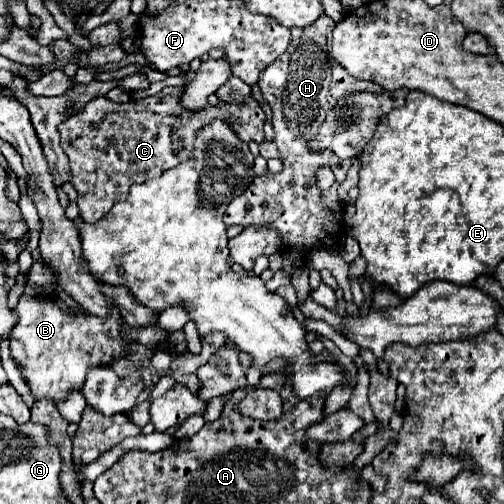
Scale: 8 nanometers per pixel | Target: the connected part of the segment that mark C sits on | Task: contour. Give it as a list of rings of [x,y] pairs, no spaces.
[[[164,88],[160,90],[158,94],[154,96],[148,96],[148,98],[142,98],[142,100],[134,100],[134,102],[124,102],[124,104],[118,104],[118,102],[112,102],[112,100],[106,100],[106,98],[94,98],[90,100],[76,116],[64,120],[58,130],[60,130],[60,138],[62,138],[62,148],[70,160],[70,184],[76,188],[78,192],[78,208],[80,208],[80,218],[84,222],[98,222],[100,218],[104,218],[112,206],[116,202],[122,202],[126,196],[128,196],[128,188],[132,184],[138,184],[138,182],[144,182],[144,180],[150,180],[150,178],[156,178],[160,176],[160,172],[172,168],[172,166],[178,166],[180,162],[184,162],[186,158],[190,158],[190,152],[192,152],[192,142],[194,142],[194,136],[196,132],[210,120],[214,118],[222,118],[226,122],[232,124],[232,128],[238,132],[238,136],[244,140],[244,142],[250,142],[250,140],[256,140],[256,142],[262,142],[264,140],[264,110],[260,108],[260,104],[254,100],[254,98],[248,98],[246,104],[218,104],[218,106],[206,106],[202,108],[200,112],[188,112],[184,108],[180,108],[178,104],[178,98],[180,98],[180,90],[182,88]]]

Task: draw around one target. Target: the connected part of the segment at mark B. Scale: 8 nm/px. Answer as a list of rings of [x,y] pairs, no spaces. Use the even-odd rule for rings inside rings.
[[[42,258],[34,260],[26,292],[16,306],[20,318],[10,332],[12,358],[26,368],[26,382],[36,400],[44,396],[52,396],[56,402],[64,400],[72,388],[82,388],[92,364],[110,364],[114,358],[124,356],[128,344],[120,336],[120,314],[116,306],[108,306],[108,316],[94,316],[74,308],[62,310],[58,288],[56,272]]]

